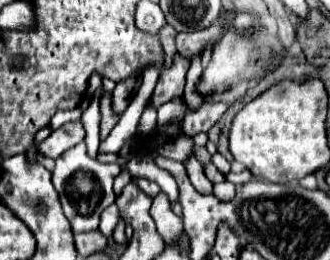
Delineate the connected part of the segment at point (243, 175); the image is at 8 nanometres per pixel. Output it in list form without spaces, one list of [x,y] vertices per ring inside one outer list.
[[[232,162],[232,170],[230,170],[230,174],[226,174],[226,180],[230,180],[236,186],[240,186],[240,184],[246,184],[248,180],[252,180],[252,174],[246,170],[244,164]]]

